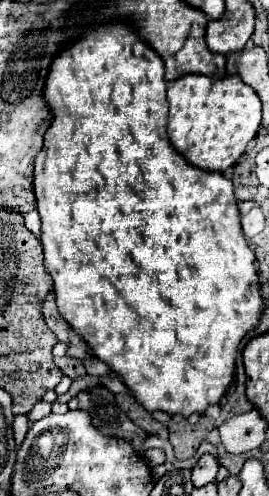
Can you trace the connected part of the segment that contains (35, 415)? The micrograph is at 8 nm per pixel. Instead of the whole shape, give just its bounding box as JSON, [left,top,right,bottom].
[27,401,51,423]

